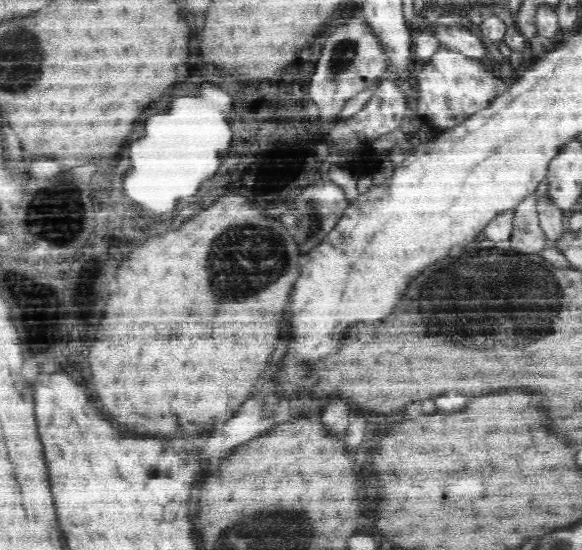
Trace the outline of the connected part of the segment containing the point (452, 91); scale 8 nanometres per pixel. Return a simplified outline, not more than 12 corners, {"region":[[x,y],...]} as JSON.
{"region":[[441,44],[417,73],[415,111],[433,133],[507,91],[479,60]]}

